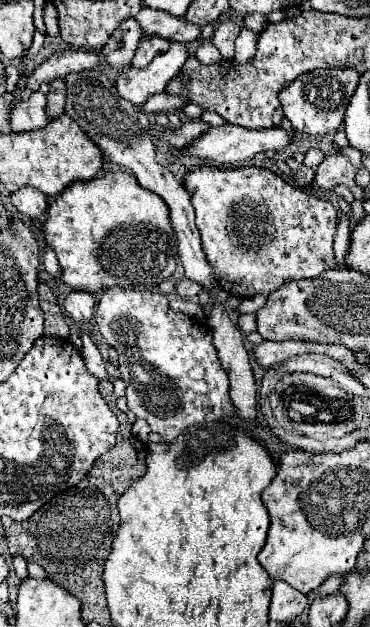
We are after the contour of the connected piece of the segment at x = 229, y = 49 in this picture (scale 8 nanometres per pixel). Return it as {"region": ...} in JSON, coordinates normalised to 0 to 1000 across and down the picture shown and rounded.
{"region":[[[614,32],[614,35],[597,35],[576,54],[576,70],[586,73],[586,80],[597,83],[597,89],[608,96],[630,96],[630,86],[635,86],[635,61],[641,61],[641,51],[651,48],[646,38],[635,38],[630,32]]]}

